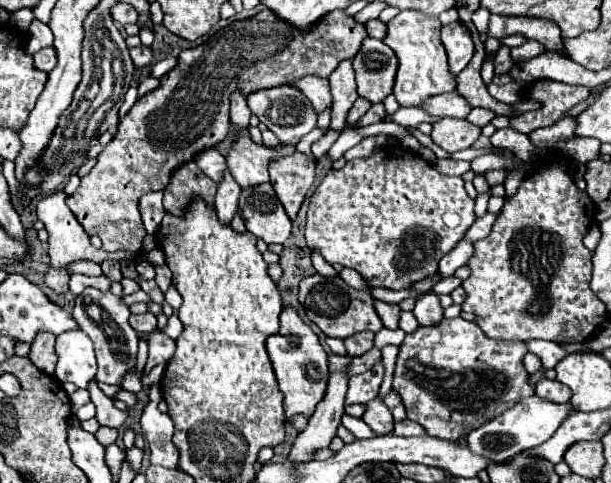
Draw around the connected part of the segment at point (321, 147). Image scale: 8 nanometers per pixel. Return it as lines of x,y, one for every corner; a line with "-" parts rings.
346,123
342,131
337,130
337,132
335,132
335,130
329,130
325,138
321,138
319,142
315,142
315,144
311,146
311,152
313,152
313,156
315,156
315,158
321,158
321,156
325,156
325,152
327,152
327,150
329,150
329,148
335,144
335,140
339,138
339,134
341,134
344,130
350,128
351,127

